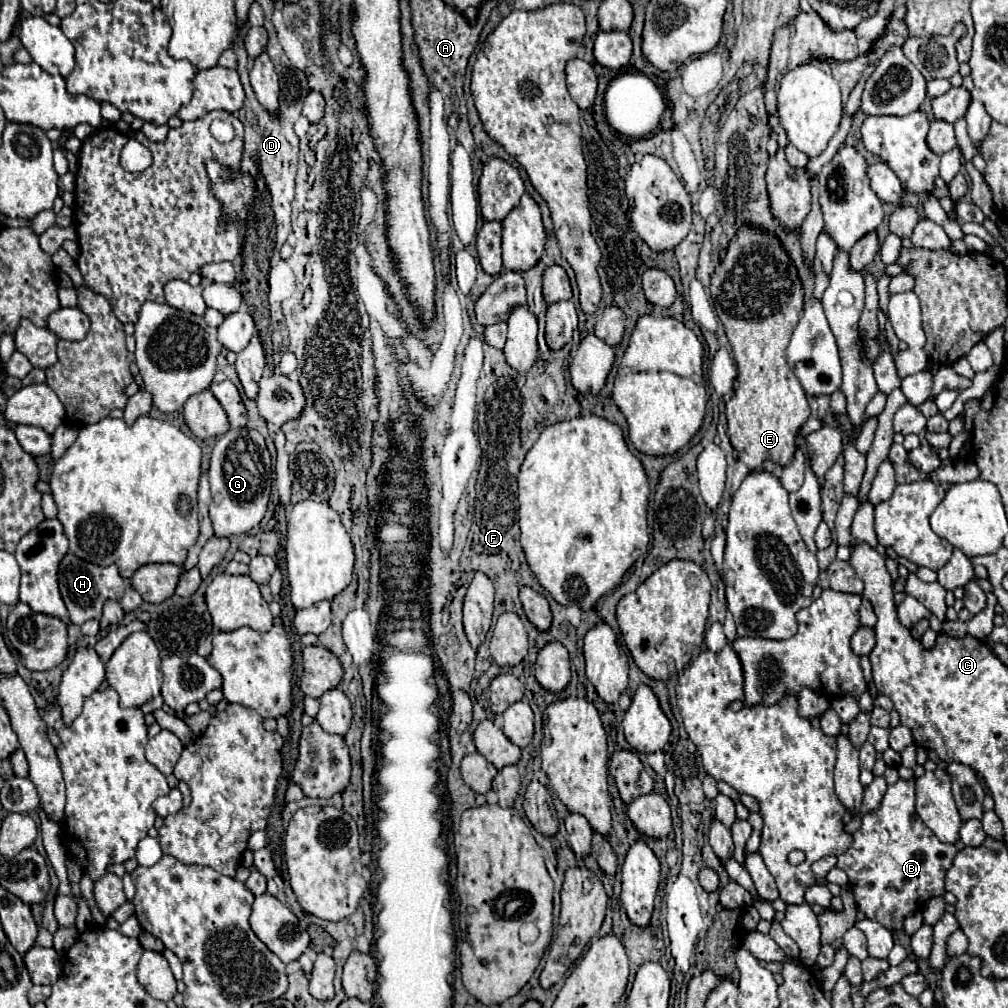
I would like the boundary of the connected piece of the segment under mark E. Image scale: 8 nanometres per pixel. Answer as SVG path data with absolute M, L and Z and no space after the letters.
M740 228L740 232L732 238L726 250L724 262L712 274L710 290L714 310L724 326L738 366L736 390L734 396L726 402L730 444L734 446L738 460L742 460L750 470L758 470L764 460L788 466L796 450L796 432L810 418L810 406L806 402L804 388L800 386L800 380L786 362L786 348L802 312L804 292L798 280L798 272L784 252L780 240L766 232L756 232L756 228Z

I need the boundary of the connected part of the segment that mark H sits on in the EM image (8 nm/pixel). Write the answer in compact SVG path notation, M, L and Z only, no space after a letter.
M68 552L62 558L62 564L60 564L60 592L62 592L62 598L64 598L64 604L68 608L72 624L80 626L86 620L100 620L104 602L106 600L120 600L124 596L126 588L128 588L128 584L118 574L116 564L102 568L102 566L92 564L92 562L76 558L72 552Z

